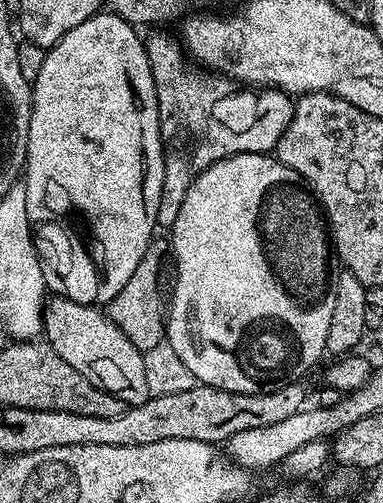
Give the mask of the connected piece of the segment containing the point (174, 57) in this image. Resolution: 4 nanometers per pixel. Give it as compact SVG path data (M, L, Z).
M152 34L147 35L144 43L158 96L164 149L162 196L158 196L156 217L160 228L170 228L174 220L178 220L178 211L182 209L190 184L194 184L210 164L235 154L275 151L282 132L290 128L294 116L293 99L284 91L238 88L232 79L193 65L183 45L173 35L172 38L168 34Z

